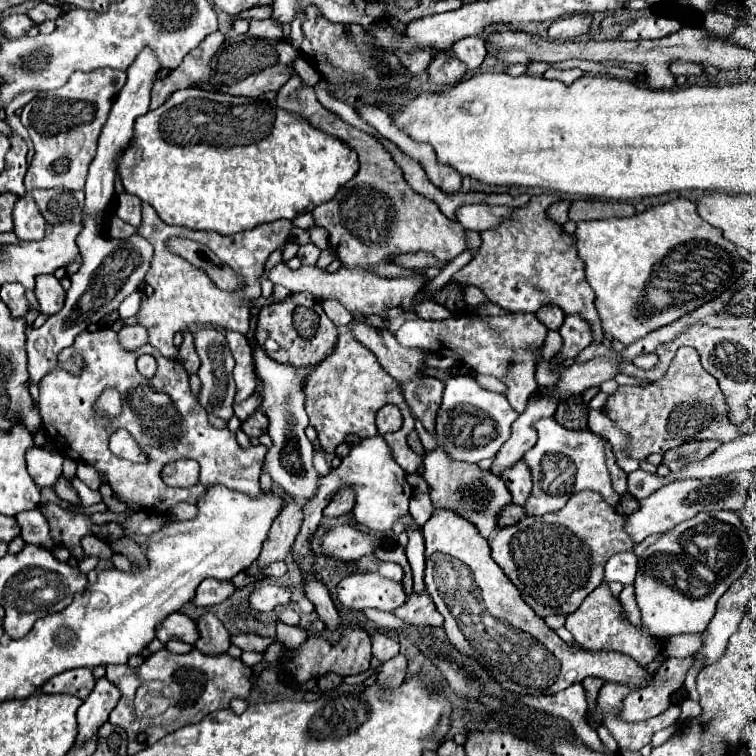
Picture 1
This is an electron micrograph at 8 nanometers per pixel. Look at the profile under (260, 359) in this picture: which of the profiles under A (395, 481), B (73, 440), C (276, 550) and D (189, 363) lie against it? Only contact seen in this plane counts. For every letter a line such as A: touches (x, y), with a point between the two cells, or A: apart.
A: touches (315, 489)
B: touches (263, 459)
C: touches (295, 497)
D: apart

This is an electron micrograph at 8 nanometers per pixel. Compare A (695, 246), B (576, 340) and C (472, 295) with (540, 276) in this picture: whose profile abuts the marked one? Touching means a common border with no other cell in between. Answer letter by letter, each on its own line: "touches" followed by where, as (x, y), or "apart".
A: touches (589, 284)
B: touches (587, 324)
C: touches (478, 287)

